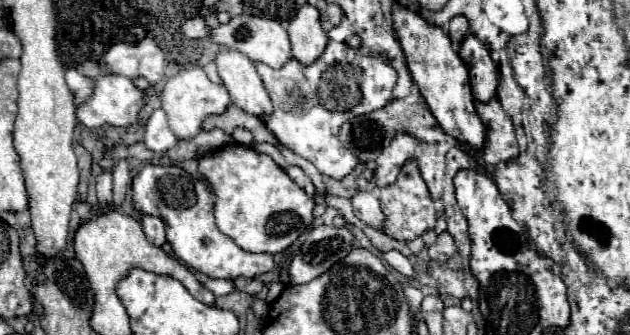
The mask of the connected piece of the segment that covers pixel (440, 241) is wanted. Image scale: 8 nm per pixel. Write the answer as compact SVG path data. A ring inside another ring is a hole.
M446 231L438 235L438 239L434 241L434 245L430 245L430 259L432 259L432 261L446 263L454 253L456 253L454 239L452 239Z

